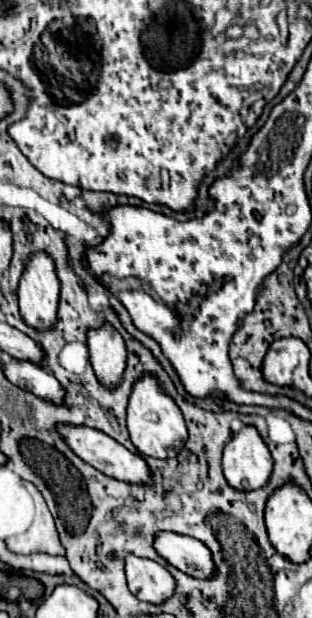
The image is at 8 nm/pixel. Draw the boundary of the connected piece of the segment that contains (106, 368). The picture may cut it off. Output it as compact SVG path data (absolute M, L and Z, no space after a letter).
M102 323L100 327L88 329L86 339L96 377L108 387L118 385L126 367L126 343L122 335L110 323Z

